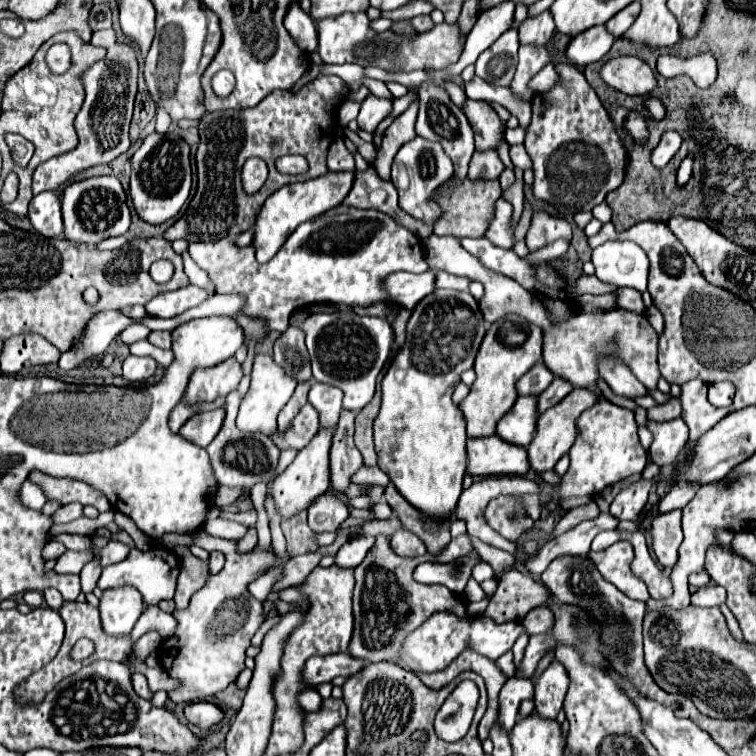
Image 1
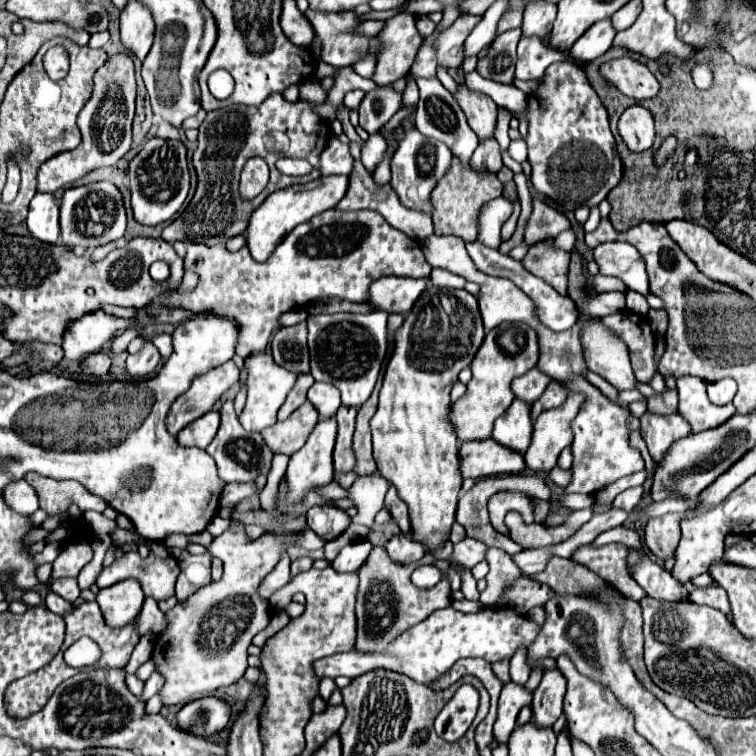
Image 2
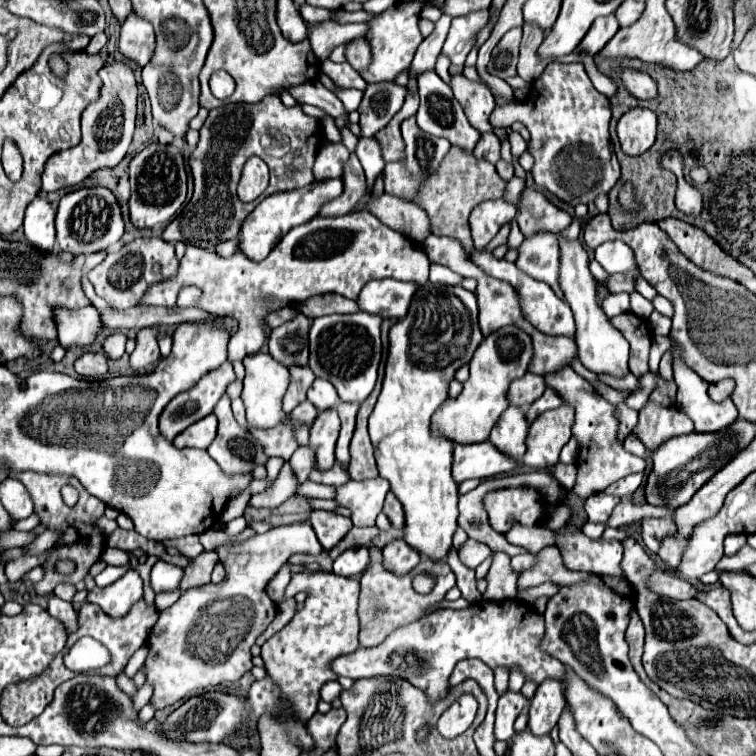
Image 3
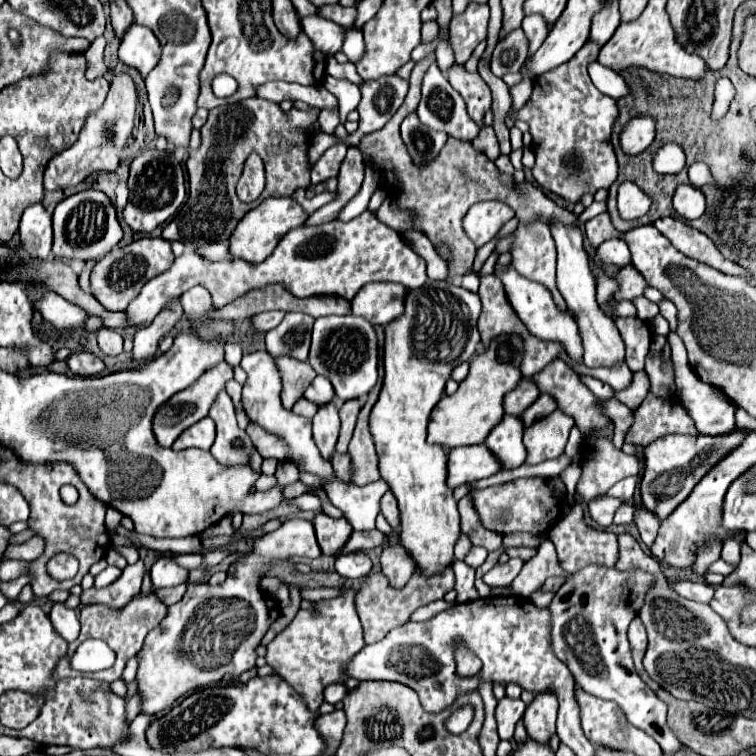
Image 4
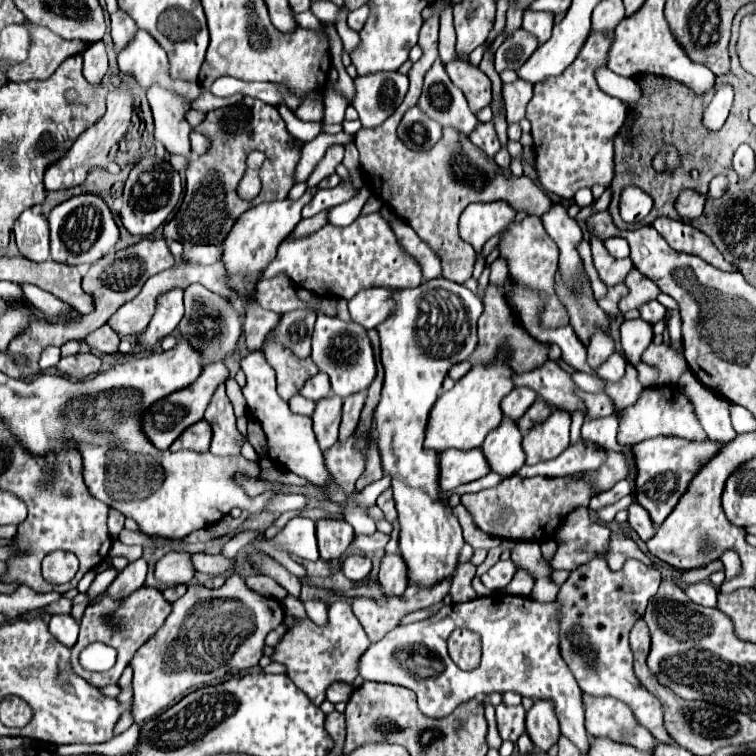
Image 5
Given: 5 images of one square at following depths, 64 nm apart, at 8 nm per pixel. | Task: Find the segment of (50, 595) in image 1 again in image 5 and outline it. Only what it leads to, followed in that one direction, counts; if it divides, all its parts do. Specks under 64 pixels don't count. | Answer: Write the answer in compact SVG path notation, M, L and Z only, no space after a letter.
M62 614L62 616L52 616L50 620L50 634L56 636L60 644L66 648L72 648L78 640L78 624L72 620L72 616Z

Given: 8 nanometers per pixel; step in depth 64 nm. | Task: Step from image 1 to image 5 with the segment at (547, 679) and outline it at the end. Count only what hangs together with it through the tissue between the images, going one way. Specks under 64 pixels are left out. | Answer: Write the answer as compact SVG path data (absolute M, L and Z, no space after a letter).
M544 700L534 702L532 710L526 714L526 732L540 752L548 752L558 742L560 726L552 712L552 704Z

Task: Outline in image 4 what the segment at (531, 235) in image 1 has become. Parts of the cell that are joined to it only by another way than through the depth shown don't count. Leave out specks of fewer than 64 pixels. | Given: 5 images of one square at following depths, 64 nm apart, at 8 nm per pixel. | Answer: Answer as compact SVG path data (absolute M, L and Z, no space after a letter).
M434 56L424 58L414 66L409 78L408 96L405 97L402 108L392 116L392 120L384 128L364 136L358 148L364 154L364 158L368 158L380 168L380 172L392 172L396 176L396 190L392 192L394 202L402 210L416 212L416 214L412 212L414 228L420 230L424 236L428 236L434 246L442 246L442 244L448 246L450 250L448 276L456 278L456 276L466 276L472 270L472 262L476 256L476 246L472 244L472 240L468 240L468 236L464 236L464 230L462 230L464 212L468 212L472 204L482 202L482 200L502 200L508 206L512 206L520 222L540 220L548 224L550 220L558 220L562 224L568 224L568 222L574 222L576 216L556 206L538 186L526 180L516 184L512 176L500 172L492 160L488 160L482 152L478 152L470 142L460 140L460 138L448 136L444 148L438 152L438 156L430 164L416 166L412 162L400 138L400 122L404 120L404 116L408 116L410 112L417 109L421 98L422 76L430 68L432 62L436 62Z

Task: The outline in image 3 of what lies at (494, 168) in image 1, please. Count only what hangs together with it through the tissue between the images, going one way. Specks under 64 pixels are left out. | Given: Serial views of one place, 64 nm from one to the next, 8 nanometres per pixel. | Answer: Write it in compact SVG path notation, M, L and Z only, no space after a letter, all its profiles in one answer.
M484 132L480 136L480 140L476 142L474 154L476 154L476 158L484 158L484 160L490 160L492 164L496 164L500 160L500 140L496 138L496 134Z

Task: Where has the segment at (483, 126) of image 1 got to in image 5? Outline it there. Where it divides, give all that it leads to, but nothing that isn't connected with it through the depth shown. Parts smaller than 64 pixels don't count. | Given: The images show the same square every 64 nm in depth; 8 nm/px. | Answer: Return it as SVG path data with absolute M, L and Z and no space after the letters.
M456 58L446 64L446 72L448 72L450 80L464 92L472 112L478 112L480 108L490 104L490 100L492 100L490 78L478 66L472 66L472 64Z

